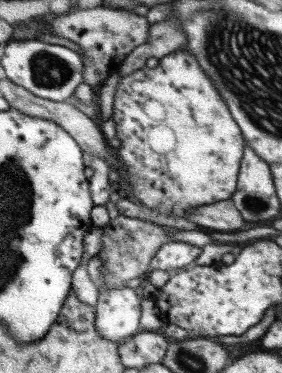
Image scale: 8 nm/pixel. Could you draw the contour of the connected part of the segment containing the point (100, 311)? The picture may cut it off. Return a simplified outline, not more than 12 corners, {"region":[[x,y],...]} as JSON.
{"region":[[102,261],[85,271],[98,290],[95,330],[123,342],[139,332],[143,298],[126,286],[106,289]]}

